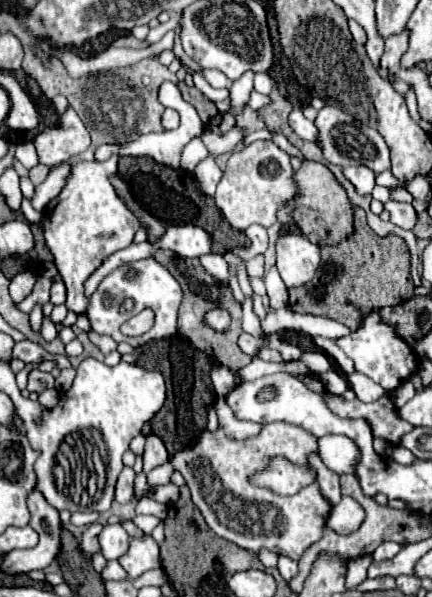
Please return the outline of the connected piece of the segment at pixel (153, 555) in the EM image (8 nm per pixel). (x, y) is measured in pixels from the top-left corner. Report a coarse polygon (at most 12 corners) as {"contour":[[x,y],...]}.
{"contour":[[132,538],[120,564],[130,578],[160,568],[158,542]]}

